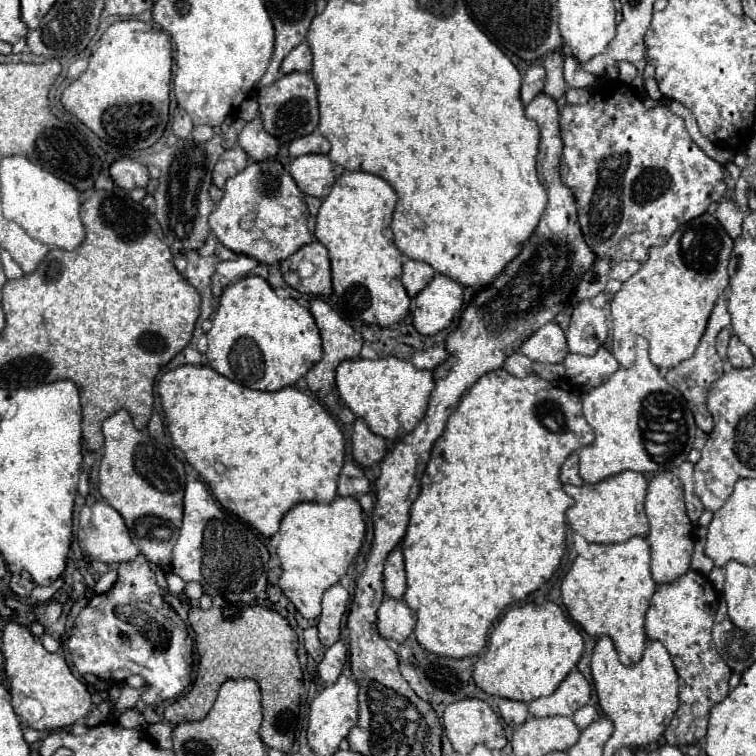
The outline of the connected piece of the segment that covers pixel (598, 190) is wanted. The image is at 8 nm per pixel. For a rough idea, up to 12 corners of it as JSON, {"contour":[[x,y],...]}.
{"contour":[[625,83],[561,111],[585,243],[648,257],[723,167]]}

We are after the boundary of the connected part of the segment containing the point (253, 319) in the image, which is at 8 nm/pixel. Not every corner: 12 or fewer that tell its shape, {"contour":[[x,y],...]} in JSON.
{"contour":[[261,277],[225,289],[209,365],[259,391],[323,357],[309,309]]}

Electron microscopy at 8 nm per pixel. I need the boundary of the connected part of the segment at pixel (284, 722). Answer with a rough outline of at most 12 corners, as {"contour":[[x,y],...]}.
{"contour":[[261,605],[193,607],[197,683],[165,709],[199,721],[227,679],[261,689],[261,739],[291,753],[297,635]]}

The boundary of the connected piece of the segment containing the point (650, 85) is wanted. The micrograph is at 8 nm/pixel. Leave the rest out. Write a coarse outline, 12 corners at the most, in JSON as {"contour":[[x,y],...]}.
{"contour":[[643,77],[645,91],[657,103],[665,101],[655,79]]}

